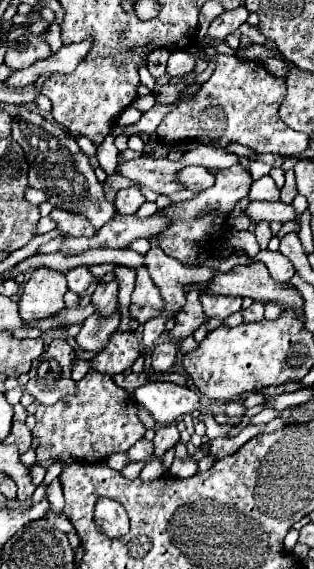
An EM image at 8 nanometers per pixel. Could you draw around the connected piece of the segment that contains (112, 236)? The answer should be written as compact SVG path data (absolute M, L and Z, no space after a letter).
M116 214L92 238L66 238L60 252L78 254L90 248L126 248L134 238L150 238L154 234L160 234L164 226L166 220L160 214L154 214L146 220Z

